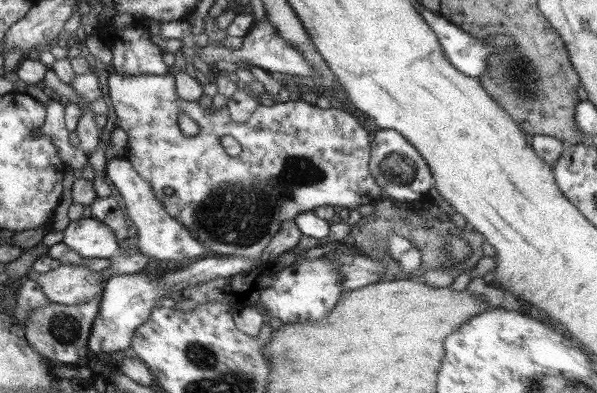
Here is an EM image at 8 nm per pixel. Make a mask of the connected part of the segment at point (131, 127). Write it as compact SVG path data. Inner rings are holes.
M108 73L106 77L106 87L108 87L110 105L113 107L111 115L116 121L117 127L122 128L127 135L127 144L124 147L124 157L126 161L132 165L134 171L149 185L155 199L161 203L161 208L182 225L182 227L185 227L208 254L220 256L238 255L238 257L242 257L242 259L252 261L252 269L254 269L261 264L260 257L262 251L268 241L270 241L270 238L278 231L278 226L282 221L294 219L295 215L312 211L315 207L334 207L338 205L338 207L341 208L353 209L355 207L358 208L359 205L372 205L382 200L382 191L376 183L376 180L370 175L368 169L371 148L370 136L368 137L368 133L358 124L356 118L344 110L332 108L332 106L327 109L321 109L305 101L288 100L268 106L258 104L254 108L252 115L250 115L246 121L236 123L232 121L226 107L215 110L211 110L210 107L203 109L197 101L181 100L175 90L175 79L170 73L164 75ZM178 113L188 115L192 121L197 123L198 133L196 133L196 135L182 135L182 131L180 131L178 124L176 124ZM222 135L230 135L230 137L233 137L239 143L241 152L237 156L228 156L224 150L222 150L222 146L220 146L220 137L222 137ZM165 187L170 187L173 194L168 196L164 195Z

